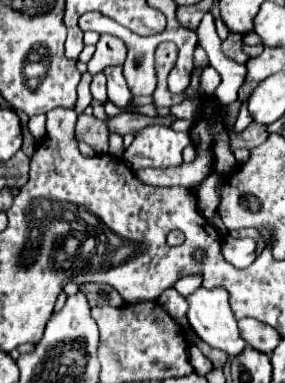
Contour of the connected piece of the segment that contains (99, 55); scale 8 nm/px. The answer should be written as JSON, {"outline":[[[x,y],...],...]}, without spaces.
{"outline":[[[101,34],[97,50],[87,63],[87,71],[91,76],[95,76],[97,72],[103,72],[105,66],[123,64],[123,60],[125,60],[125,44],[111,34]]]}

